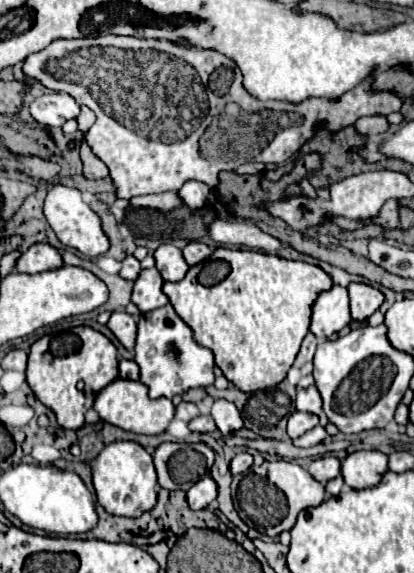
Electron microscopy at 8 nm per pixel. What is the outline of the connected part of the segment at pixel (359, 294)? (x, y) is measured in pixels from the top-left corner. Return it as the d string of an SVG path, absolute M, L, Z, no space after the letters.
M350 283L348 291L354 321L366 321L384 301L384 295L366 283Z

